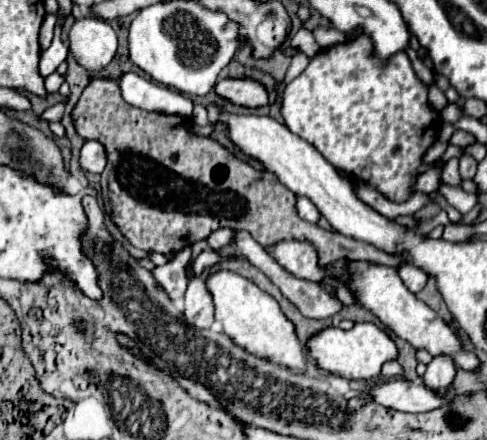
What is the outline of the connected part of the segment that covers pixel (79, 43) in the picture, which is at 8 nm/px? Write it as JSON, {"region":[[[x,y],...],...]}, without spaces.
{"region":[[[94,16],[74,22],[68,44],[74,60],[90,74],[102,72],[118,50],[118,38],[112,26]]]}

